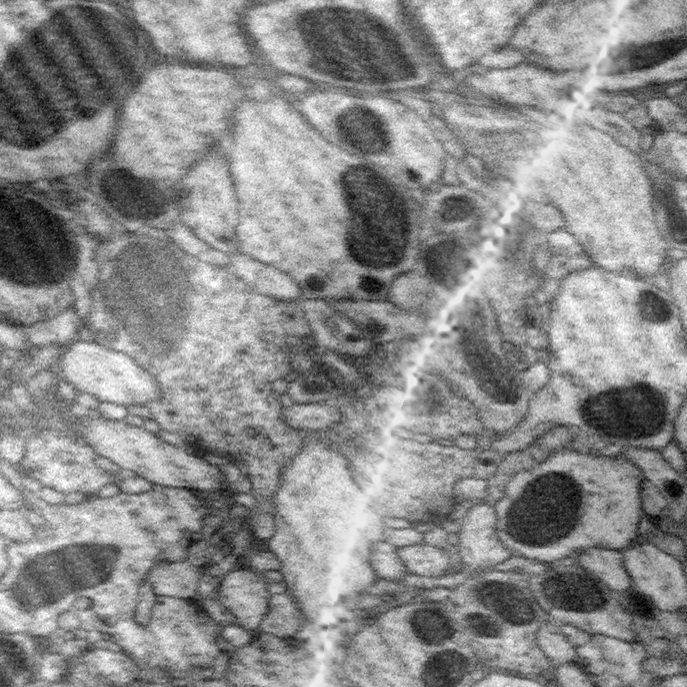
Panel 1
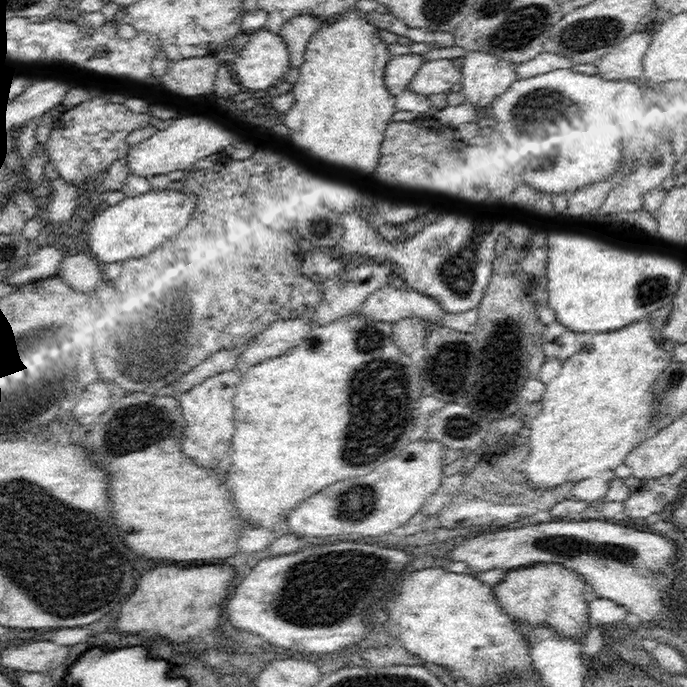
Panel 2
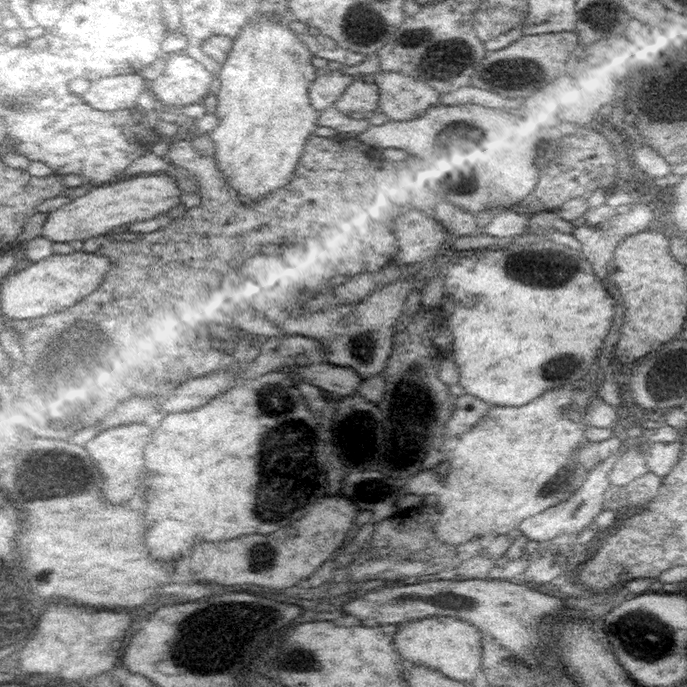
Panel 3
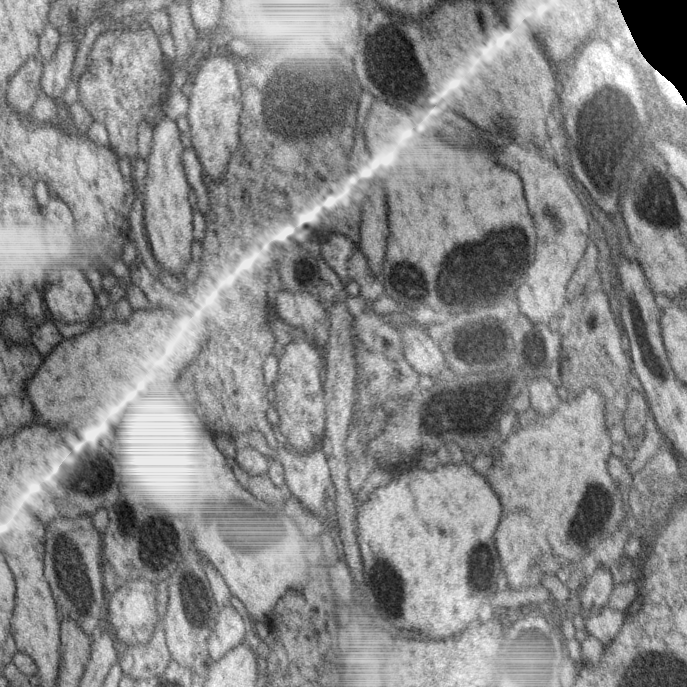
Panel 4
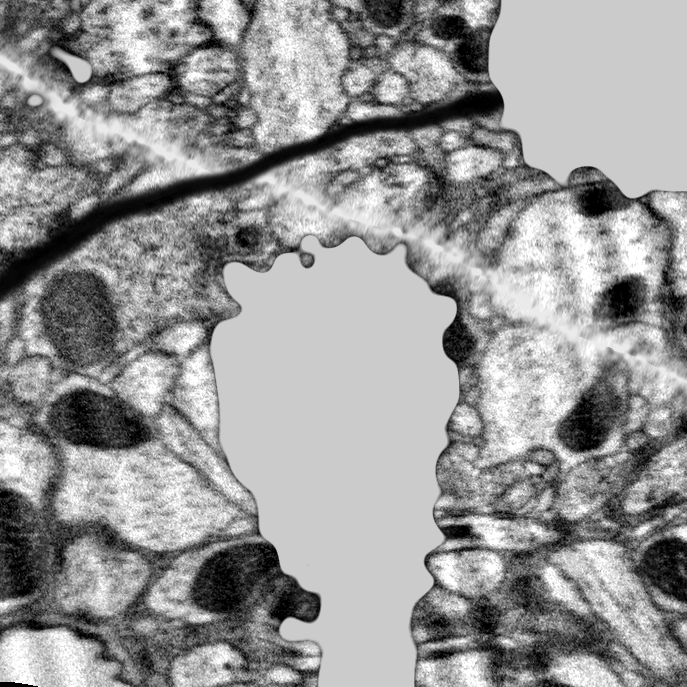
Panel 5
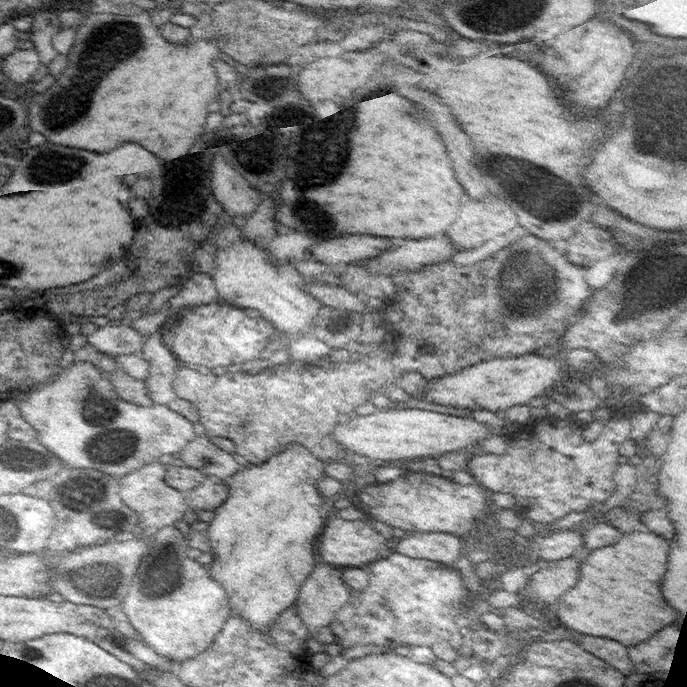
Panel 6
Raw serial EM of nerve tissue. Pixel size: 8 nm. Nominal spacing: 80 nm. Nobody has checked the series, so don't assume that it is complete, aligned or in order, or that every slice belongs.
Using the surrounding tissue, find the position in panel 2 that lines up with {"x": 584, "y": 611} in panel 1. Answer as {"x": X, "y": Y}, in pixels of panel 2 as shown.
{"x": 595, "y": 18}

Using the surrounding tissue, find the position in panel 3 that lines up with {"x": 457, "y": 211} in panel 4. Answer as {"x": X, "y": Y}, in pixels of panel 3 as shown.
{"x": 229, "y": 465}

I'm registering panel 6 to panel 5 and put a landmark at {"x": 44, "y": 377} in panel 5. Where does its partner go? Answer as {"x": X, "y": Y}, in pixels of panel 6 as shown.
{"x": 582, "y": 243}

